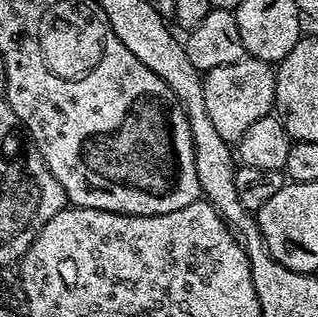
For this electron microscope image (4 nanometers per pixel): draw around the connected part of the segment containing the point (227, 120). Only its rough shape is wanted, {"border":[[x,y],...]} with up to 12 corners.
{"border":[[243,57],[203,78],[207,116],[235,144],[273,109],[270,63]]}

